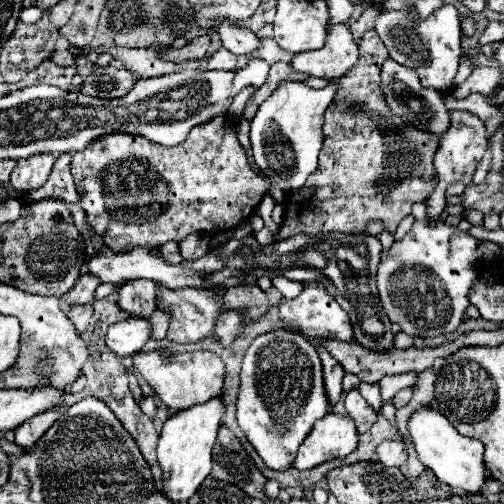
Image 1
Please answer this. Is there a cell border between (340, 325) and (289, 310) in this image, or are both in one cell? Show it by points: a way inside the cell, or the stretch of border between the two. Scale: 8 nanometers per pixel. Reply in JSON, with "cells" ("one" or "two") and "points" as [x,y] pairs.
{"cells":"one","points":[[315,322]]}

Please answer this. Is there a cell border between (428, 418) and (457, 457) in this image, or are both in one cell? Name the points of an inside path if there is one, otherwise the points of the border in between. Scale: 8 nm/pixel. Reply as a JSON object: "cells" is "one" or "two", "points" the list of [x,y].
{"cells":"one","points":[[436,440]]}

